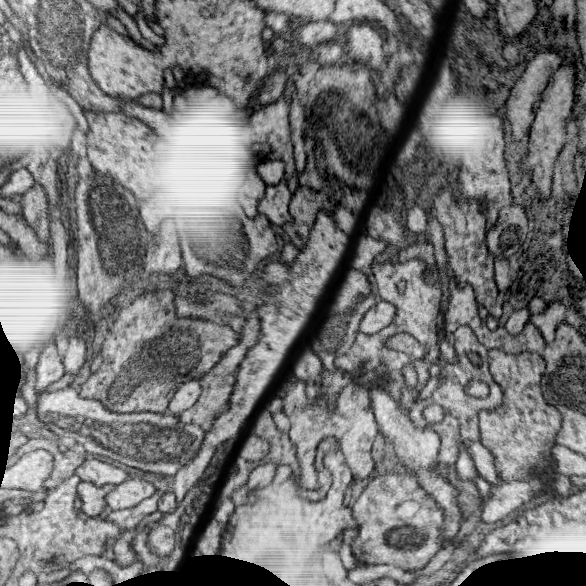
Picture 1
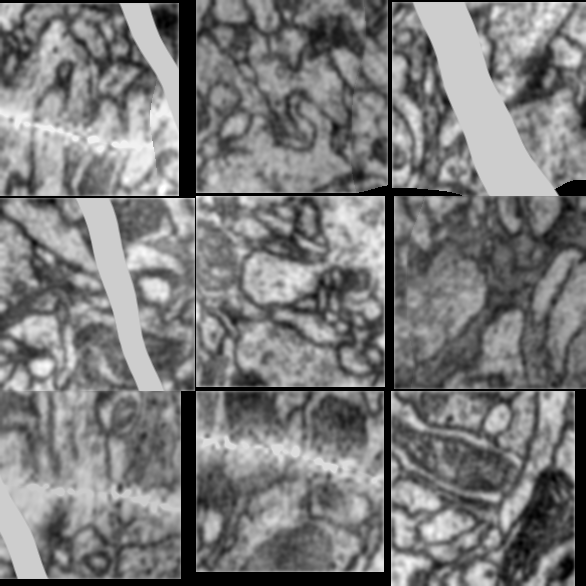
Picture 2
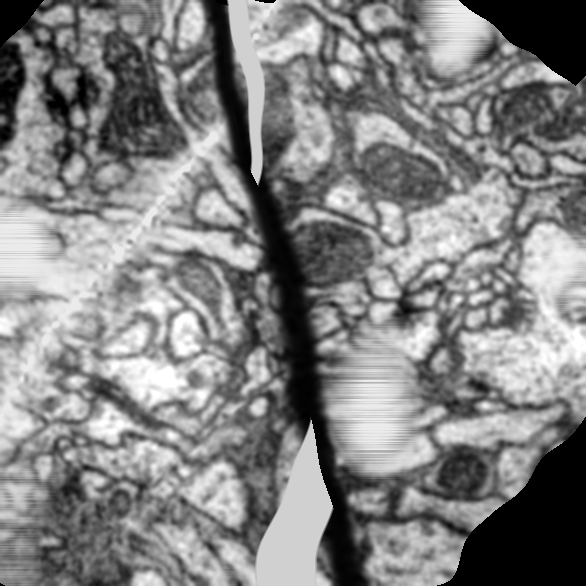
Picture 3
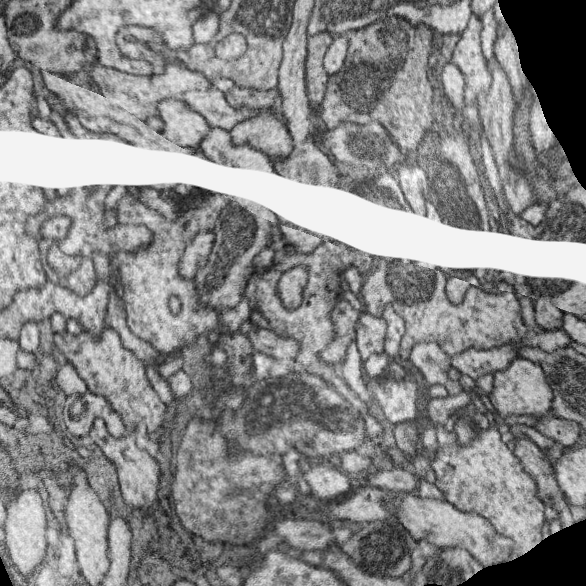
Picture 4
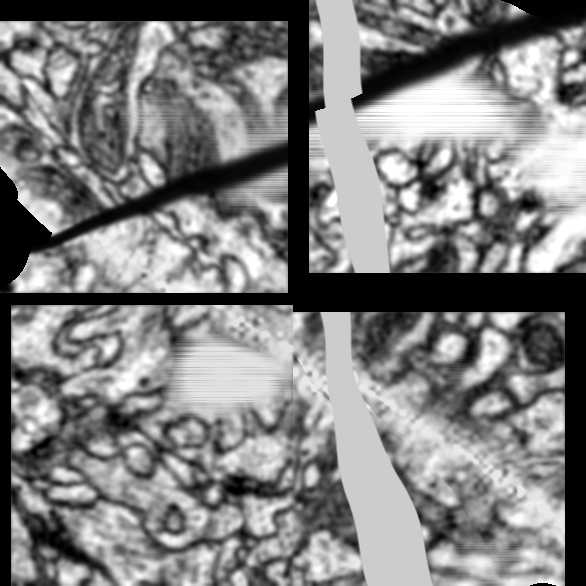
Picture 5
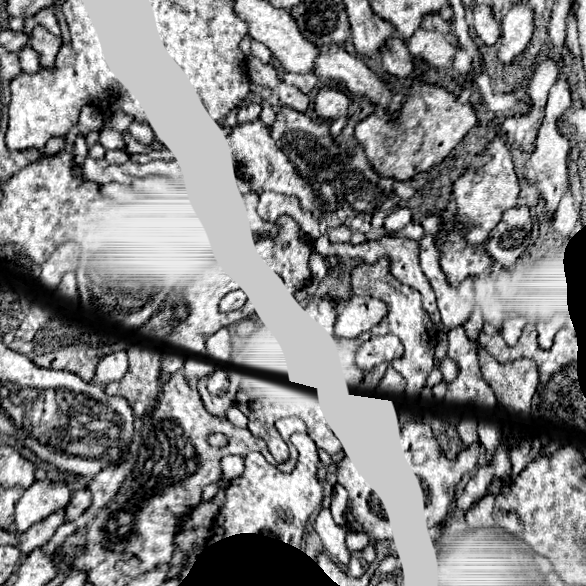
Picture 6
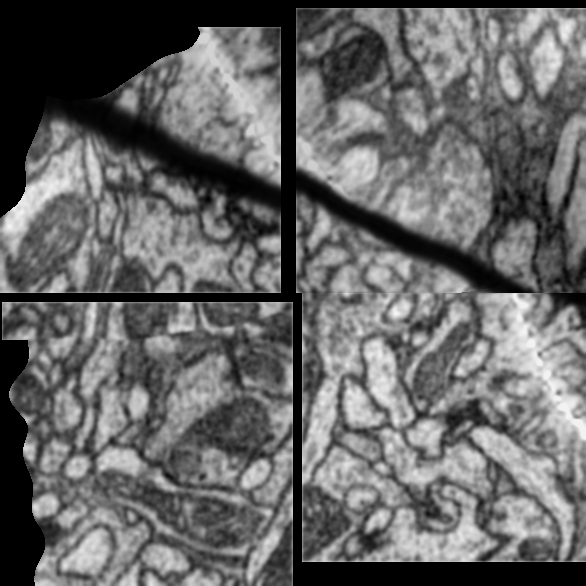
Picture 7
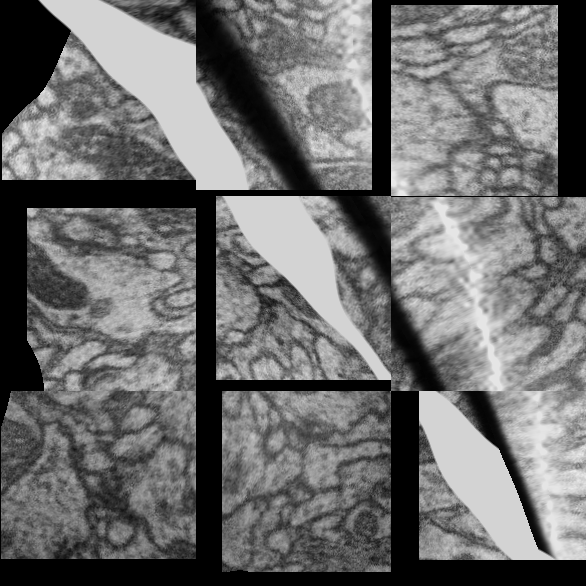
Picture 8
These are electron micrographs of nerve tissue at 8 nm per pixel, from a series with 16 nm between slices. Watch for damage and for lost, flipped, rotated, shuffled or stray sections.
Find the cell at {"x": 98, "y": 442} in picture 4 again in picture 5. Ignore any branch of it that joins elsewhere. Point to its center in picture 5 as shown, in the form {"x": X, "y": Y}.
{"x": 322, "y": 557}

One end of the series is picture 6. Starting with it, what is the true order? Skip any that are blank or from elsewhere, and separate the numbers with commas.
6, 8, 5, 3, 1, 2, 7, 4

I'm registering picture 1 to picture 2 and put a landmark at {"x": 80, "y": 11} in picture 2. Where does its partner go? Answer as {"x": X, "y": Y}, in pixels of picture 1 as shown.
{"x": 342, "y": 196}

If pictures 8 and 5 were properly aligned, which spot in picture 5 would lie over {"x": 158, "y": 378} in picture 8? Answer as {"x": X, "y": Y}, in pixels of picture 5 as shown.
{"x": 40, "y": 411}

